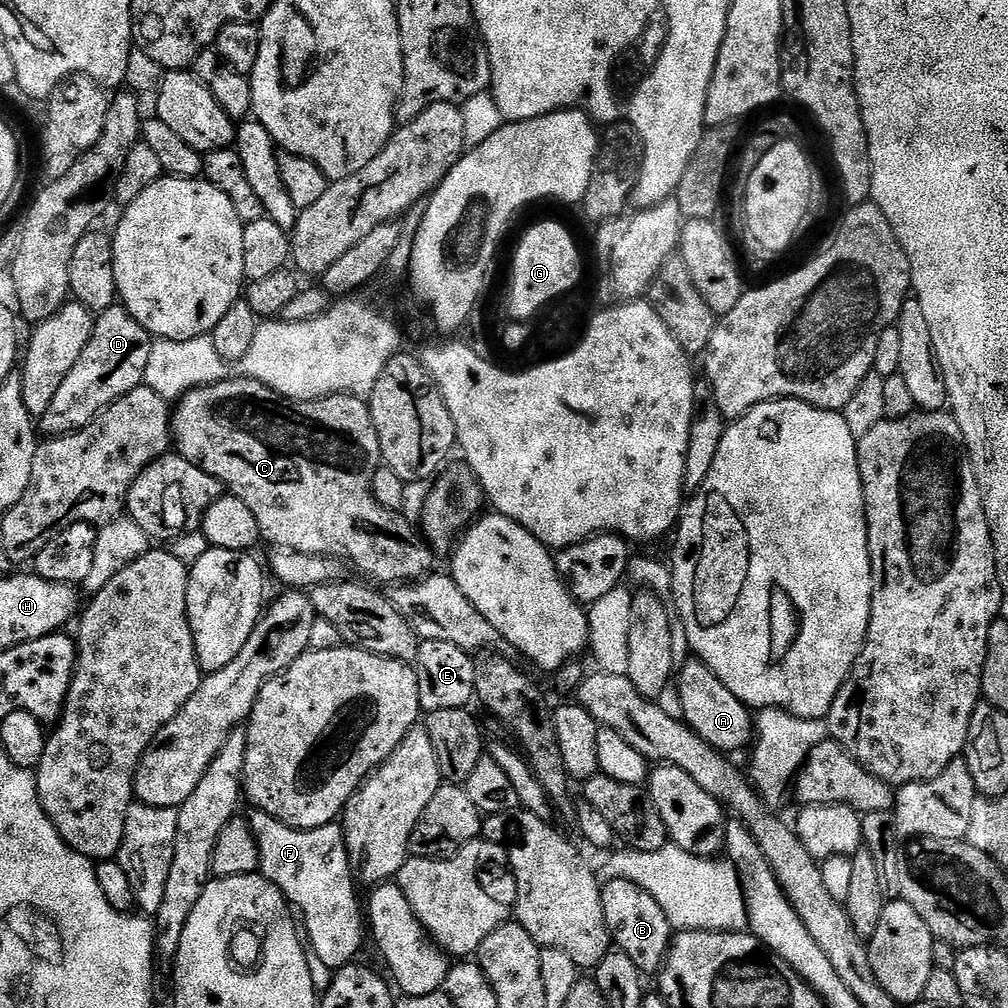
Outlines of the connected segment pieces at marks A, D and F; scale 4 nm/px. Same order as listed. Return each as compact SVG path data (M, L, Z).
M695 658L689 660L681 672L679 669L676 680L676 695L683 708L684 722L712 748L725 754L747 749L754 738L754 718L748 706L730 693L708 664Z
M123 306L107 308L95 317L95 321L90 342L86 342L86 350L82 350L82 358L78 358L78 362L74 362L74 370L66 374L46 414L38 418L39 431L45 437L77 432L79 428L86 427L103 408L109 408L115 400L144 384L150 350L154 347L151 334Z
M256 810L249 815L247 821L252 827L252 832L258 842L260 851L259 875L264 876L285 898L289 905L304 915L302 928L306 933L306 939L314 942L314 951L326 966L334 970L345 968L347 964L353 963L364 944L366 937L366 916L362 911L362 900L356 897L357 881L352 875L352 867L348 861L348 851L344 841L344 829L339 823L333 822L321 828L288 828L279 824L270 814Z

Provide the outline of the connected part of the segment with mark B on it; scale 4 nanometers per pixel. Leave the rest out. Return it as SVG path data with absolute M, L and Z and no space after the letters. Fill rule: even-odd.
M619 878L608 881L605 879L600 897L602 914L606 914L606 926L612 935L613 945L625 952L642 974L659 973L668 957L668 946L672 942L674 929L662 906L658 906L658 898L654 898L654 894L650 894L642 886Z

